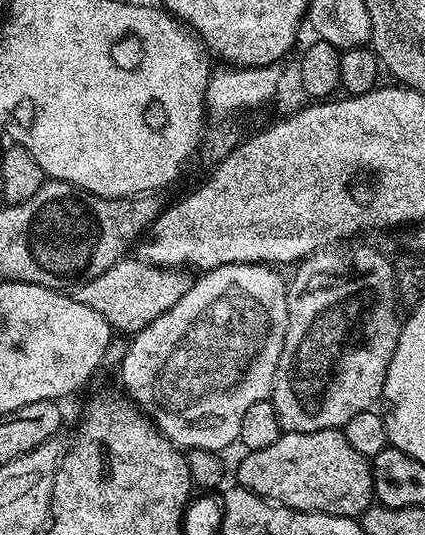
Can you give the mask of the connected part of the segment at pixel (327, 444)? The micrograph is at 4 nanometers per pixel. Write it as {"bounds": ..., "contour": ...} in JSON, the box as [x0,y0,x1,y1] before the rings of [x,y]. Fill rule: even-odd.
{"bounds":[238,430,375,517],"contour":[[[345,430],[288,431],[272,441],[268,450],[247,452],[244,457],[238,467],[239,486],[284,507],[361,517],[375,502],[371,460],[348,445]]]}

